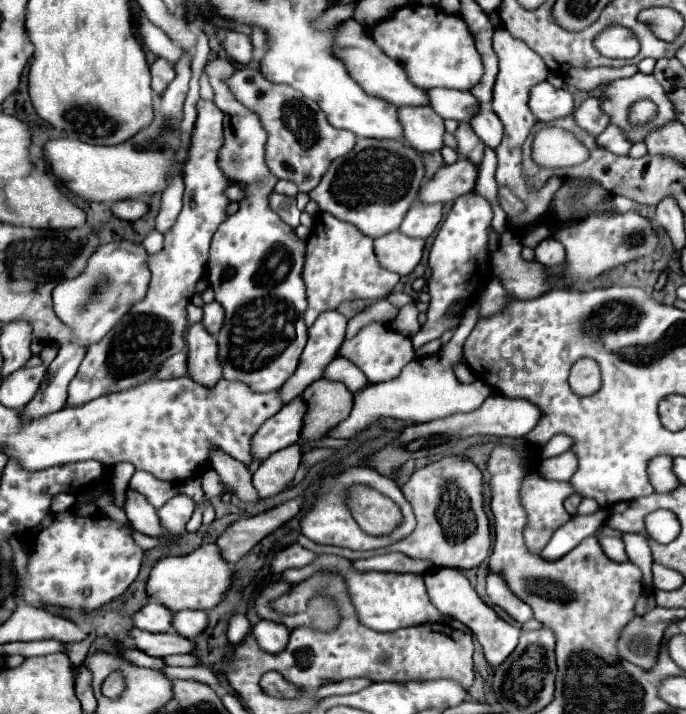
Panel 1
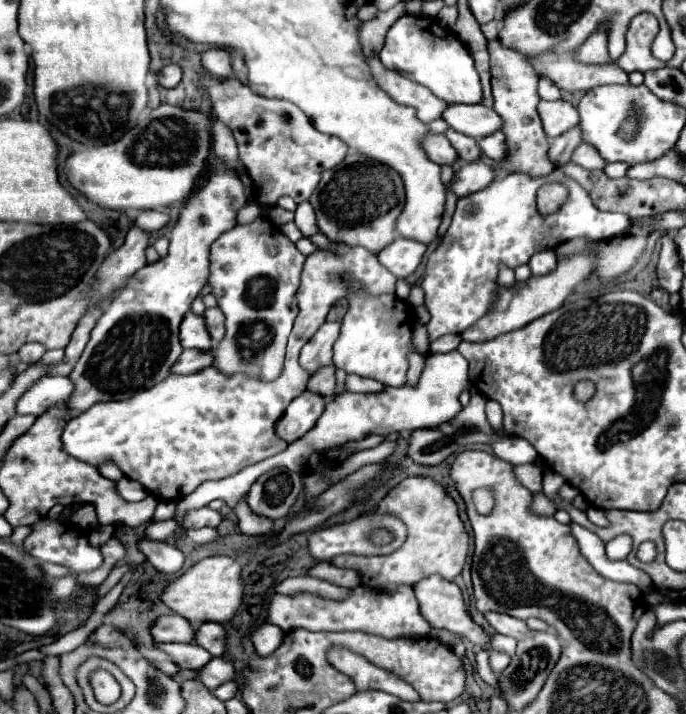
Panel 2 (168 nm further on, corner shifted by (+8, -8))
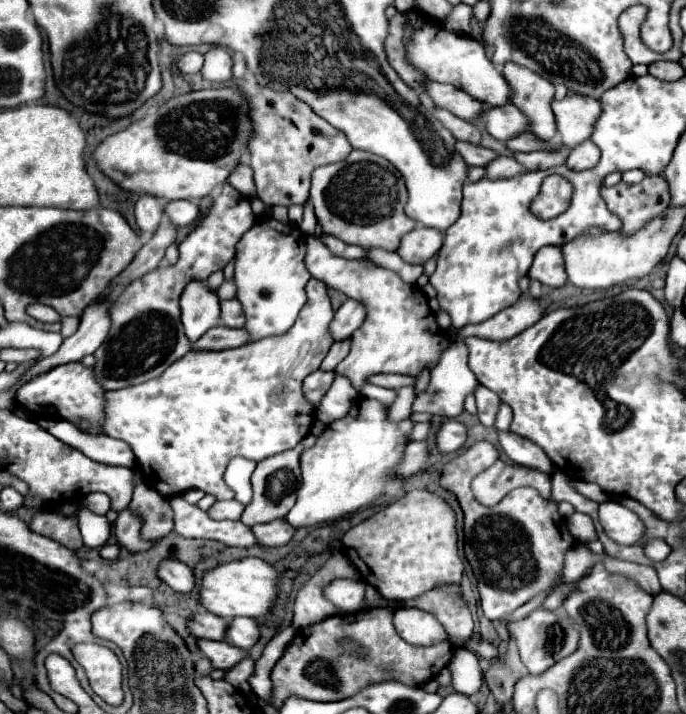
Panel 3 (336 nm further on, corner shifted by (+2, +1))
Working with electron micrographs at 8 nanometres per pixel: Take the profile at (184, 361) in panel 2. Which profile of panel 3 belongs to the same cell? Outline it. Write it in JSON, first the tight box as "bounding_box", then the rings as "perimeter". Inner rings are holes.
{"bounding_box":[193,325,247,351],"perimeter":[[[217,325],[211,331],[207,331],[197,343],[193,343],[193,349],[213,349],[213,351],[221,351],[221,349],[233,349],[239,345],[247,343],[247,329],[231,329],[231,327],[223,327]]]}

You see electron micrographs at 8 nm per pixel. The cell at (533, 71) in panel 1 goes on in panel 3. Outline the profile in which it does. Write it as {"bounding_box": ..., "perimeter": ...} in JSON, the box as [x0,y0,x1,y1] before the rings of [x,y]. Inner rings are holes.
{"bounding_box":[501,63,557,139],"perimeter":[[[505,63],[501,73],[513,87],[513,105],[529,115],[529,129],[539,139],[553,139],[557,133],[555,115],[551,111],[551,101],[555,95],[553,83],[515,63]]]}

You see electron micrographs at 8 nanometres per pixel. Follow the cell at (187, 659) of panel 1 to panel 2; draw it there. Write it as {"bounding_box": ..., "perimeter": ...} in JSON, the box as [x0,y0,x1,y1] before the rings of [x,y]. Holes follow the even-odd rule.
{"bounding_box":[197,658,235,690],"perimeter":[[[221,658],[209,660],[209,664],[205,664],[205,668],[201,668],[201,670],[197,670],[197,674],[199,674],[199,680],[211,690],[223,682],[229,682],[235,678],[233,664],[227,660],[221,660]]]}

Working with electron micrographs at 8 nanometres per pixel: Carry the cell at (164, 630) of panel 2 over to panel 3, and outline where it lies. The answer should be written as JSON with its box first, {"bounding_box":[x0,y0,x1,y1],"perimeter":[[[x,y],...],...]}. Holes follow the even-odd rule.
{"bounding_box":[189,611,229,641],"perimeter":[[[199,611],[189,621],[189,629],[193,635],[201,639],[213,639],[213,641],[225,641],[229,623],[217,615],[211,615],[209,611]]]}

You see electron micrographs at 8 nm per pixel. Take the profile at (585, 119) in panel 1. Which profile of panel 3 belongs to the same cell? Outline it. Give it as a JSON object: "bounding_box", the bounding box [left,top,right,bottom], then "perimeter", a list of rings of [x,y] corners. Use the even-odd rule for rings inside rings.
{"bounding_box":[513,149,569,171],"perimeter":[[[559,149],[559,151],[533,151],[533,153],[513,153],[513,157],[525,165],[529,171],[535,169],[549,169],[555,165],[563,165],[569,155],[569,149]]]}

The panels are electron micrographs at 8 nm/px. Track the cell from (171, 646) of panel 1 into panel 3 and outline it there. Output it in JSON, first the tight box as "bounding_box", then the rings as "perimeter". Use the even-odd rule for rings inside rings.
{"bounding_box":[199,639,249,671],"perimeter":[[[199,639],[199,649],[211,659],[211,665],[215,669],[223,669],[223,671],[229,671],[231,667],[235,667],[239,661],[243,661],[249,655],[249,651],[239,649],[227,641]]]}

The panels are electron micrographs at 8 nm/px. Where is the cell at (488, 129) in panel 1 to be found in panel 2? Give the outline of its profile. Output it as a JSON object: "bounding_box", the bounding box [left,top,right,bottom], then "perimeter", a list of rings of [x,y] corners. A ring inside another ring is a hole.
{"bounding_box":[479,130,505,160],"perimeter":[[[499,130],[493,136],[485,136],[479,140],[479,148],[485,156],[491,160],[503,160],[505,158],[505,134]]]}

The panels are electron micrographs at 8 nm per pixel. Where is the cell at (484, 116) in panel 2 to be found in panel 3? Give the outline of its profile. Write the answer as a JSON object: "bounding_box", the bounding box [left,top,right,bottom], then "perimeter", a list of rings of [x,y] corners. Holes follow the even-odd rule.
{"bounding_box":[481,105,529,141],"perimeter":[[[515,105],[491,107],[481,115],[485,129],[499,141],[509,141],[515,135],[529,131],[529,119]]]}

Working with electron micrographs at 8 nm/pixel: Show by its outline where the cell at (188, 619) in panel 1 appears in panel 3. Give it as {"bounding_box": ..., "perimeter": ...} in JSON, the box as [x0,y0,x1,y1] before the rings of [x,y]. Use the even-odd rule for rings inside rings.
{"bounding_box":[227,617,261,649],"perimeter":[[[235,617],[229,623],[229,631],[227,631],[227,639],[229,643],[233,643],[235,647],[241,649],[251,649],[261,637],[259,631],[259,623],[251,617]]]}

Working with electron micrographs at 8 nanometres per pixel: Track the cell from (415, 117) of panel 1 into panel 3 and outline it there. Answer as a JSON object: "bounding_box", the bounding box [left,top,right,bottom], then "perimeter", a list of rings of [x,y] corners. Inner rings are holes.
{"bounding_box":[455,141,499,167],"perimeter":[[[457,141],[455,149],[457,149],[457,153],[463,155],[467,165],[485,167],[487,163],[491,163],[491,159],[499,157],[493,149],[487,149],[487,147],[481,147],[481,145],[471,145],[471,143],[465,143],[465,141]]]}

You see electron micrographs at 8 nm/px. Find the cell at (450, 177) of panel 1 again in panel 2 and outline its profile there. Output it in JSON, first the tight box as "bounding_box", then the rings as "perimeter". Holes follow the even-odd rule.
{"bounding_box":[447,162,495,198],"perimeter":[[[481,162],[463,164],[461,170],[455,172],[455,180],[451,186],[447,186],[447,190],[453,190],[457,198],[469,196],[481,188],[487,188],[493,182],[493,178],[495,178],[495,172],[487,164],[481,164]]]}

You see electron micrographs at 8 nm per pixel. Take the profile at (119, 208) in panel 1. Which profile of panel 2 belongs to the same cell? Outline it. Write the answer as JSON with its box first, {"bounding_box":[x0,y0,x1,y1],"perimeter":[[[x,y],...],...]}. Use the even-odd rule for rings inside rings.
{"bounding_box":[133,210,169,232],"perimeter":[[[141,210],[133,220],[133,224],[137,224],[145,232],[155,232],[163,228],[167,222],[169,222],[169,214],[165,210]]]}

